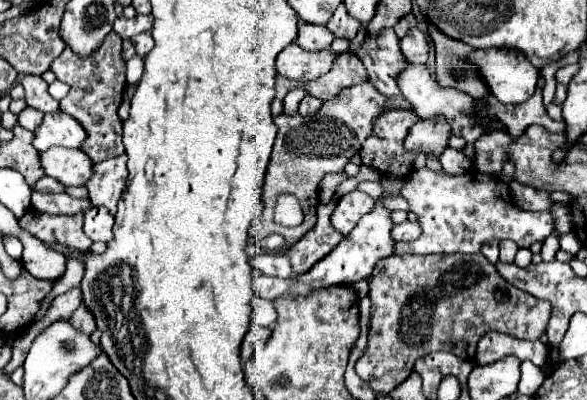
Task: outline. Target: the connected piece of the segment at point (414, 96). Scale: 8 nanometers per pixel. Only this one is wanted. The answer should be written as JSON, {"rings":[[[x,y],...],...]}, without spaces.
{"rings":[[[406,62],[406,68],[402,70],[402,74],[398,74],[398,88],[404,94],[404,98],[414,106],[414,112],[418,116],[422,116],[422,118],[434,118],[438,114],[444,116],[448,120],[448,124],[452,126],[454,136],[462,136],[462,138],[466,138],[466,142],[472,144],[484,134],[486,124],[476,124],[476,118],[470,116],[470,110],[474,106],[478,106],[478,102],[464,92],[458,92],[454,88],[438,86],[438,82],[430,76],[430,72],[426,70],[424,64]]]}

